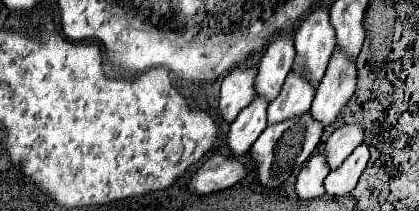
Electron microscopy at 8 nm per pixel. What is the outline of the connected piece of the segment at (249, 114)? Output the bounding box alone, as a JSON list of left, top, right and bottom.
[227,96,269,156]

